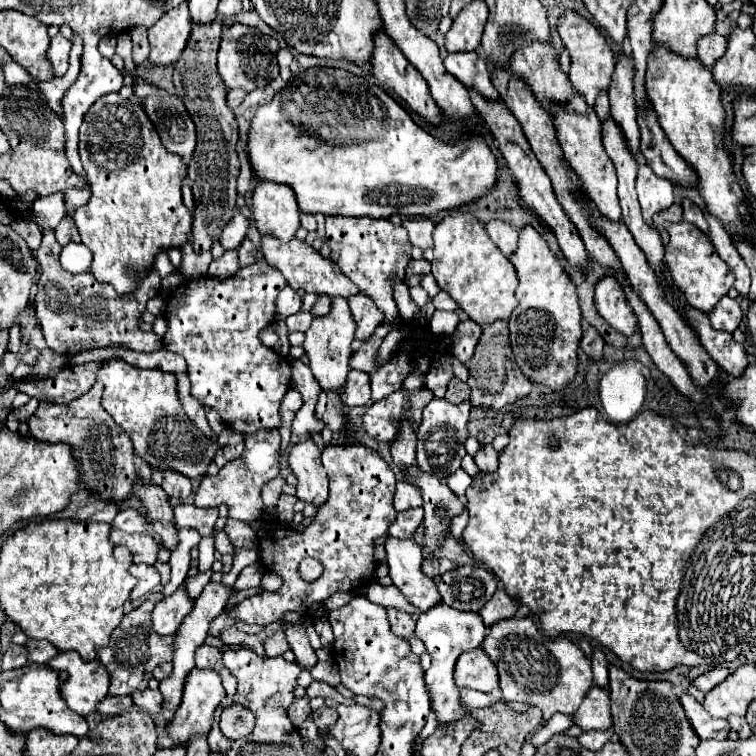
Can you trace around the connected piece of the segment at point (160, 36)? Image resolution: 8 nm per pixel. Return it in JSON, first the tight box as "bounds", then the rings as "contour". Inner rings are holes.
{"bounds":[149,1,193,65],"contour":[[[187,1],[169,9],[155,25],[149,27],[149,43],[151,43],[149,61],[153,65],[175,63],[181,51],[185,49],[191,27],[193,23],[187,9]]]}

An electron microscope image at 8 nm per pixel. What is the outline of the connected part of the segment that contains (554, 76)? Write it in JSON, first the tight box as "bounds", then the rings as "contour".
{"bounds":[509,41,573,109],"contour":[[[533,41],[531,45],[515,51],[509,63],[513,73],[521,75],[529,83],[537,95],[537,101],[543,103],[545,109],[549,103],[567,101],[573,97],[573,87],[569,77],[559,67],[553,45],[545,41]]]}

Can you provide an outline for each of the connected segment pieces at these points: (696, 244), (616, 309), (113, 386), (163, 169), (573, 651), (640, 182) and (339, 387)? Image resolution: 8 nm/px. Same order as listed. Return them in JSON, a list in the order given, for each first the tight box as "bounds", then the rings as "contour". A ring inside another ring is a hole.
[{"bounds":[665,223,735,313],"contour":[[[665,223],[665,229],[669,233],[669,243],[667,243],[667,251],[665,251],[665,263],[671,271],[671,277],[675,279],[677,287],[685,293],[687,303],[695,309],[701,309],[703,313],[709,313],[719,299],[733,287],[735,275],[733,271],[727,267],[727,263],[717,255],[711,239],[697,227],[693,227],[693,223]]]},{"bounds":[595,277,637,337],"contour":[[[601,277],[595,285],[595,307],[599,315],[617,331],[631,337],[637,329],[637,319],[627,303],[623,285],[613,277]]]},{"bounds":[97,359,219,477],"contour":[[[107,359],[97,371],[97,381],[103,383],[103,409],[125,429],[141,459],[157,469],[175,469],[187,477],[205,475],[209,461],[219,445],[209,443],[201,431],[187,419],[179,395],[177,377],[161,369],[139,369],[123,359]]]},{"bounds":[73,93,195,295],"contour":[[[119,93],[103,95],[89,107],[79,131],[79,153],[93,195],[73,213],[73,221],[83,245],[93,253],[89,271],[125,295],[137,287],[133,273],[149,271],[157,251],[181,247],[191,233],[193,215],[187,207],[195,207],[192,184],[182,183],[181,197],[187,165],[163,147],[145,109],[123,101]],[[99,157],[103,157],[103,163],[99,163]],[[117,157],[123,157],[123,163]]]},{"bounds":[483,617,593,719],"contour":[[[531,617],[497,621],[493,627],[489,627],[483,641],[483,651],[499,671],[503,699],[535,705],[543,711],[543,719],[549,719],[557,711],[575,713],[585,693],[593,685],[591,659],[565,637],[557,637],[553,641],[541,635]]]},{"bounds":[637,165,675,225],"contour":[[[641,165],[639,173],[637,173],[637,195],[639,195],[639,203],[643,209],[643,219],[645,223],[651,225],[651,217],[663,209],[669,209],[675,199],[673,199],[673,185],[663,179],[657,177],[653,173],[651,167]]]},{"bounds":[303,297,357,393],"contour":[[[331,297],[331,309],[325,317],[315,315],[311,327],[305,331],[307,339],[303,343],[305,355],[309,359],[309,367],[317,379],[317,383],[321,385],[323,391],[335,391],[341,393],[345,389],[345,379],[349,373],[349,359],[353,355],[351,343],[355,339],[355,329],[357,323],[349,311],[347,299],[345,297]]]}]

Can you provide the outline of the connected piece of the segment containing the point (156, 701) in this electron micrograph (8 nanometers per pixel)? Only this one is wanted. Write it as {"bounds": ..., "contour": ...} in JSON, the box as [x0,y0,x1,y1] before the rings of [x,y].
{"bounds":[133,689,163,713],"contour":[[[145,689],[145,691],[135,691],[133,701],[137,707],[141,707],[147,713],[159,713],[163,699],[159,689]]]}

